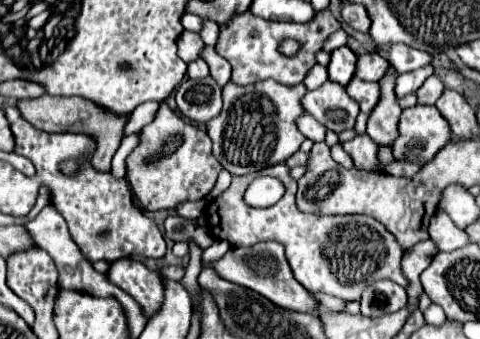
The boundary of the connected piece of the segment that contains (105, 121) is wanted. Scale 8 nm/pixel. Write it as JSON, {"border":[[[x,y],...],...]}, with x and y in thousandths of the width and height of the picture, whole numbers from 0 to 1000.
{"border":[[[92,277],[83,289],[54,289],[38,295],[33,319],[42,324],[46,348],[58,354],[71,378],[96,383],[96,389],[175,389],[196,407],[204,407],[202,440],[192,463],[190,484],[196,501],[204,507],[229,507],[231,475],[238,448],[250,431],[254,413],[254,378],[263,366],[263,342],[242,348],[229,330],[217,330],[213,319],[200,319],[200,307],[183,307],[175,289],[125,289],[125,283],[104,283]]]}

